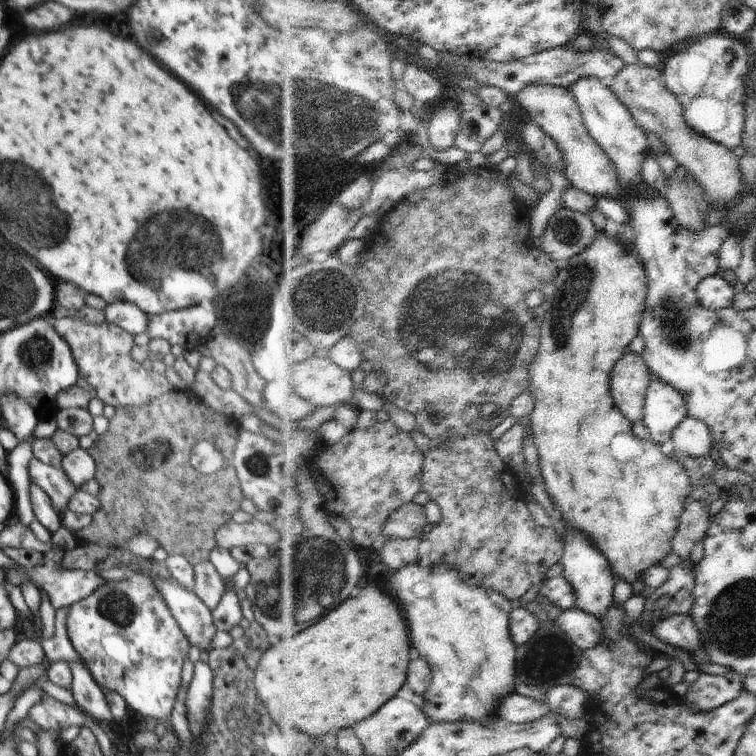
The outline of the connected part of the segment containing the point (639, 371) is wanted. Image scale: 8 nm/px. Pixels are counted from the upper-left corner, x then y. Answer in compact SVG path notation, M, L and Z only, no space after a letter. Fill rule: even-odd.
M629 351L614 368L613 395L620 410L634 424L645 420L647 396L654 378L643 353Z

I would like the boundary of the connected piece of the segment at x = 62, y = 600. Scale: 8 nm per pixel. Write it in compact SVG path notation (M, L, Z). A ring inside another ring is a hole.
M54 546L54 548L44 554L43 564L38 564L32 567L13 567L9 570L2 569L5 573L7 582L10 582L12 586L22 586L24 583L32 583L39 589L44 589L44 592L48 594L48 598L55 608L64 608L64 606L71 606L77 603L79 600L90 596L101 584L104 584L104 580L95 571L85 571L82 569L68 569L63 567L63 560L66 558L66 552L64 552L60 546Z

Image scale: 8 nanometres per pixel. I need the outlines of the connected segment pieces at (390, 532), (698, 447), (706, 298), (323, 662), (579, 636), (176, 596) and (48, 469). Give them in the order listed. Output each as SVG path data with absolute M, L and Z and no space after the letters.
M418 503L404 505L390 517L382 534L382 541L421 539L429 518L427 508Z
M690 416L675 430L673 443L675 454L684 453L697 459L710 457L715 448L710 426L703 420Z
M718 274L709 276L699 286L699 300L712 310L724 311L732 306L737 296L732 284Z
M380 586L362 587L359 592L360 596L350 598L350 602L322 617L318 624L295 636L273 640L262 655L255 670L254 686L276 725L301 727L305 733L317 737L355 727L374 716L409 681L415 640L400 606Z
M574 607L562 610L556 622L566 629L570 638L583 650L598 648L605 641L603 620L585 610Z
M152 580L190 644L198 646L202 651L212 650L212 638L217 628L212 611L206 604L192 590L186 589L176 580Z
M33 458L28 465L31 482L39 486L50 497L54 508L61 514L67 510L67 504L77 488L68 480L63 468L49 465Z

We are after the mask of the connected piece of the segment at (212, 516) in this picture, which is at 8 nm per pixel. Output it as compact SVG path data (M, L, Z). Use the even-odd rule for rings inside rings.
M190 393L190 414L186 414L186 418L184 418L184 420L176 422L172 414L164 414L168 404L164 404L164 402L160 400L162 396L164 396L164 394L161 394L156 399L150 400L149 403L139 407L116 407L114 417L109 420L109 429L103 435L99 435L93 446L89 448L88 452L95 460L95 464L97 466L97 472L94 479L101 484L101 493L99 498L101 501L101 507L92 515L92 522L86 528L75 532L74 536L82 538L82 540L86 540L88 543L98 543L99 545L106 545L110 548L114 548L118 547L118 545L123 542L126 542L126 539L132 538L135 534L149 534L153 535L154 538L158 538L158 542L162 542L161 547L163 550L167 551L168 554L185 555L190 566L200 566L202 563L209 562L210 556L206 556L206 550L214 550L214 536L216 531L220 527L232 522L232 514L234 514L234 512L236 512L239 508L243 508L245 499L239 486L240 480L237 479L237 472L232 465L232 456L234 455L234 450L236 448L241 428L238 424L237 418L234 418L234 416L226 416L226 414L222 414L217 410L214 410L214 408L206 406L206 404L202 403L201 398L198 398L198 396L195 396L192 393ZM198 441L209 441L214 443L215 448L218 449L225 458L224 465L222 465L222 468L216 471L213 476L202 474L192 467L190 463L189 458L191 456L191 451Z

